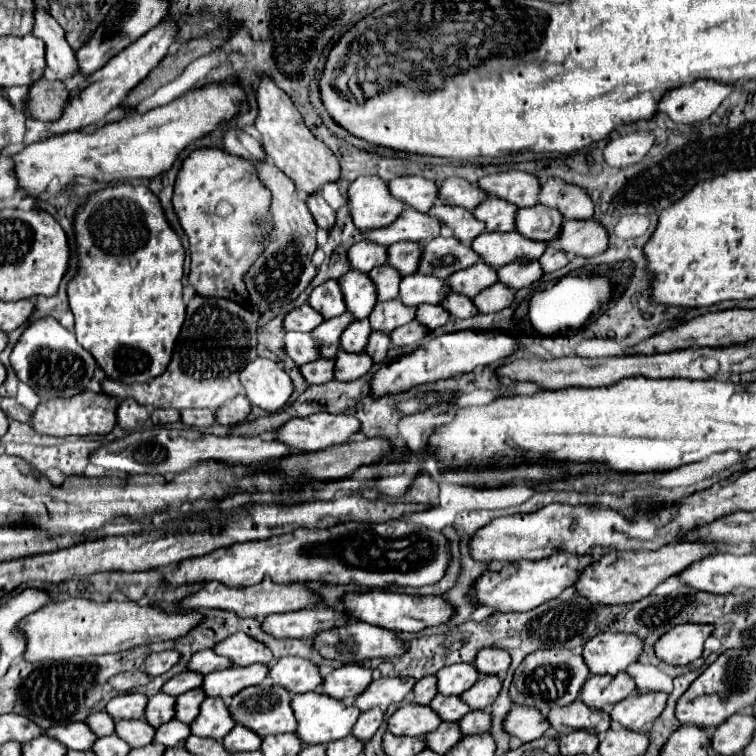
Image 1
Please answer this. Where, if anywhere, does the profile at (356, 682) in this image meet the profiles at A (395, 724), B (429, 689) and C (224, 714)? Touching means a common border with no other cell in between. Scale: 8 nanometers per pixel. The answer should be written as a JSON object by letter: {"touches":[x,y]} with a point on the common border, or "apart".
{"A":"apart","B":"apart","C":"apart"}

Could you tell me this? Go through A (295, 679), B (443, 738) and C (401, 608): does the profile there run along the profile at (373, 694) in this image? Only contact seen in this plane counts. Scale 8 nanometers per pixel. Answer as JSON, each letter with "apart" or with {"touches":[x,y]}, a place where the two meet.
{"A":"apart","B":"apart","C":"apart"}

